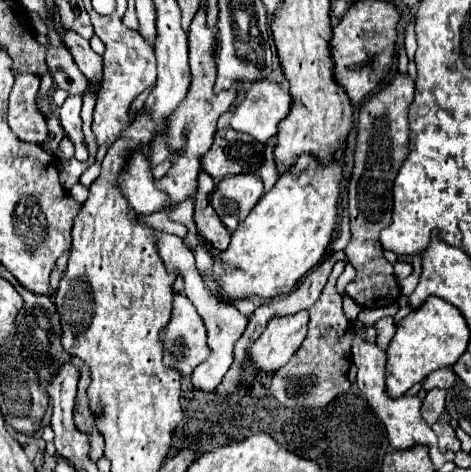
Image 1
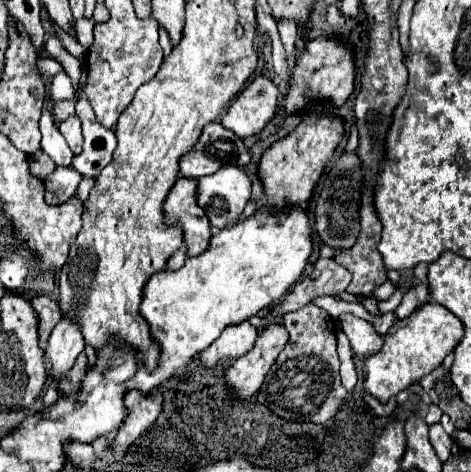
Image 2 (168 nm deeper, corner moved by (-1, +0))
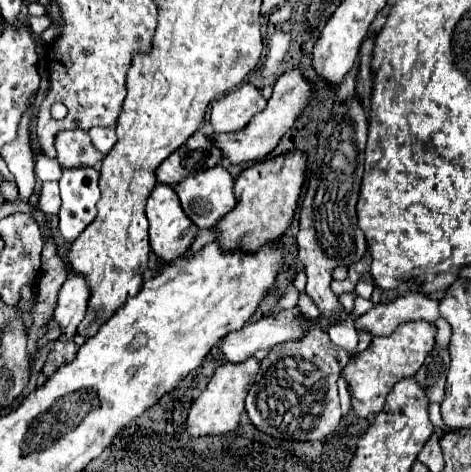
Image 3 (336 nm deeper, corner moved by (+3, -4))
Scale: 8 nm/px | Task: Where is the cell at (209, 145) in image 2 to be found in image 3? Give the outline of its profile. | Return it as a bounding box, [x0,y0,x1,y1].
[156,132,222,186]

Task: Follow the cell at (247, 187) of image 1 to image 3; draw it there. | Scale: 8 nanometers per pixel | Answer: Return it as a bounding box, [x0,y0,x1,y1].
[176,166,236,228]

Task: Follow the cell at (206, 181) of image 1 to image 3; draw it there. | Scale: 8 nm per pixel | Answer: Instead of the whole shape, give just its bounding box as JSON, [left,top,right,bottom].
[146,184,198,262]

